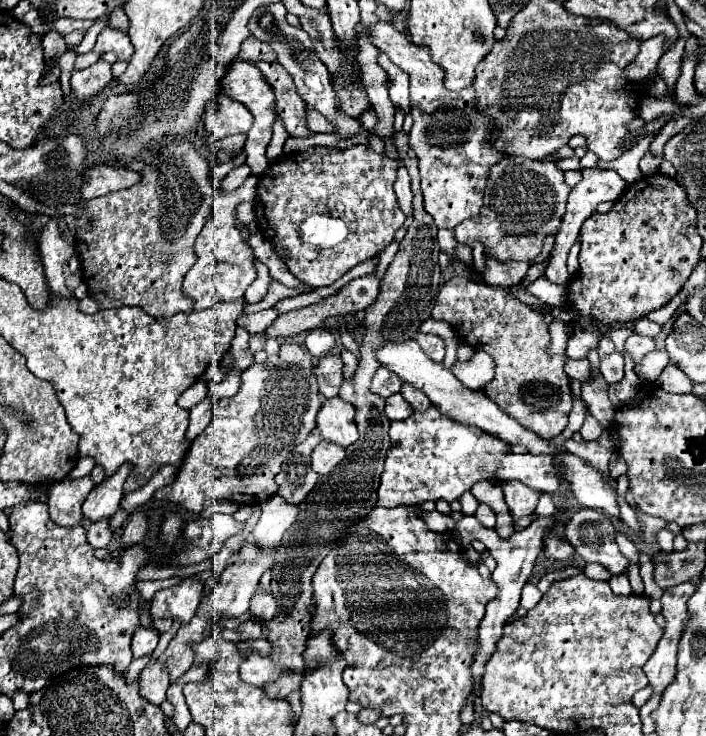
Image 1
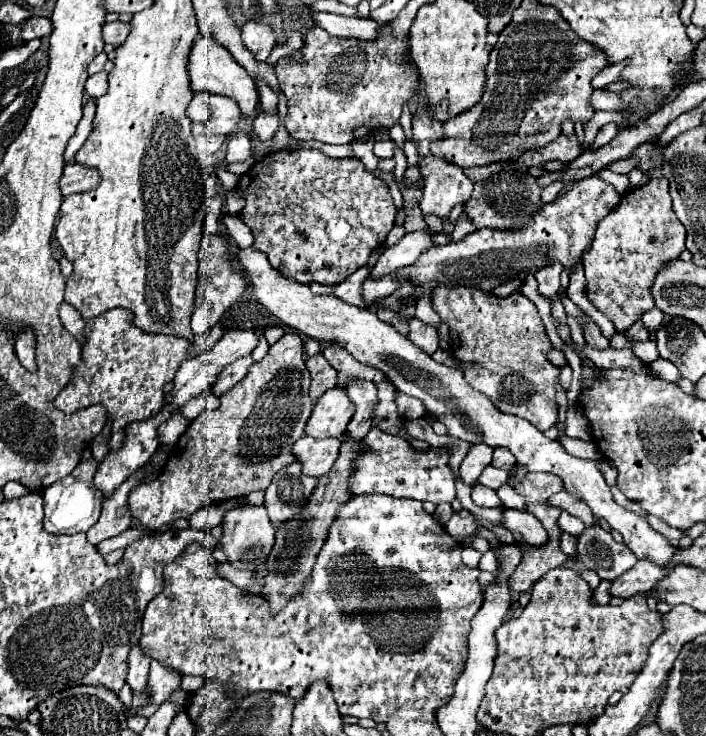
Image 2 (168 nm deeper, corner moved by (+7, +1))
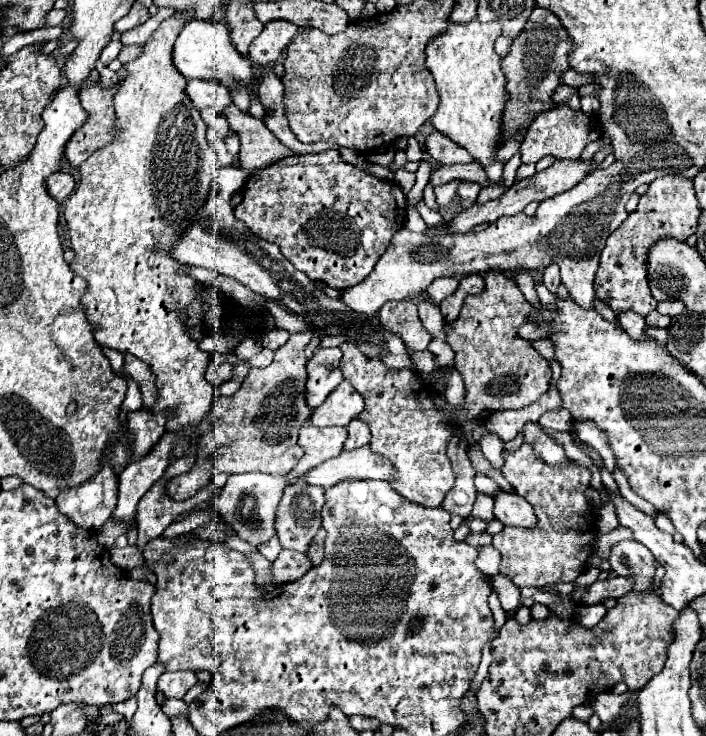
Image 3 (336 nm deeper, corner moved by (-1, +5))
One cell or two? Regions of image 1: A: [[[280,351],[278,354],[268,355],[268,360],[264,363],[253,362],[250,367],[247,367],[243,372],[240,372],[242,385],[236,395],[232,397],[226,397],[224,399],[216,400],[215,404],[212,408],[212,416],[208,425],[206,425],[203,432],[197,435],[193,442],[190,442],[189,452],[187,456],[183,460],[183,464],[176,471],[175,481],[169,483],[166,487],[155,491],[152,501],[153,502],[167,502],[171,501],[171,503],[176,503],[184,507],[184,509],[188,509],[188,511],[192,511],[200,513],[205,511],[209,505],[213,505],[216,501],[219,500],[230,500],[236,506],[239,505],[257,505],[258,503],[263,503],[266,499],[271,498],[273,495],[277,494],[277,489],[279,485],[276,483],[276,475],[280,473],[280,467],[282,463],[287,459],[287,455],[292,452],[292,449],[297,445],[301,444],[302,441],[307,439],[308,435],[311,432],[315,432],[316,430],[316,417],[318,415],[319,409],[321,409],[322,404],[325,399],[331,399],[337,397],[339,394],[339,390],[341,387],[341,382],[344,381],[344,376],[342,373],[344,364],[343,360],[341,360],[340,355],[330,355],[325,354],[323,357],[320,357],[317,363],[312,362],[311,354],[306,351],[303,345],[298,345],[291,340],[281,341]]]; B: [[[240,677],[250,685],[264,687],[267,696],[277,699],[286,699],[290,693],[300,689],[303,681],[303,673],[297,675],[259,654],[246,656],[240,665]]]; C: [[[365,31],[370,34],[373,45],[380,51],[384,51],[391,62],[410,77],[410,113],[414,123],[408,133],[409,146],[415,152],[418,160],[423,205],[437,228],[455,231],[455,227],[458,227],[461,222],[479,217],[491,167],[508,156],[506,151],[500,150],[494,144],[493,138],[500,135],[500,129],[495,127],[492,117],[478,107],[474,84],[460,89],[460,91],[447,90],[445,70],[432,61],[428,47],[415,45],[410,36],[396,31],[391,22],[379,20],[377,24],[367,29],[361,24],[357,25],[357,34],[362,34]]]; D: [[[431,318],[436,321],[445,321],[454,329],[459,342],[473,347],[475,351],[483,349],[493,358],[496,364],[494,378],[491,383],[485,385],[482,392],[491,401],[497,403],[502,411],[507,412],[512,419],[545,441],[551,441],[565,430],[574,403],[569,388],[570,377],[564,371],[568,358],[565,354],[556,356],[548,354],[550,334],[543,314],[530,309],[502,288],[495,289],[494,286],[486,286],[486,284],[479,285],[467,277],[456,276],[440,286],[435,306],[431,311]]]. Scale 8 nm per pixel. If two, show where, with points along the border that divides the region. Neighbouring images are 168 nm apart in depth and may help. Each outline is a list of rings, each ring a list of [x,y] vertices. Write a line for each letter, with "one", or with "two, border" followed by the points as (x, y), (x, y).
A: two, border (315, 363), (313, 374), (316, 378), (318, 391), (325, 398)
B: two, border (288, 671), (283, 672), (264, 686)
C: one
D: one

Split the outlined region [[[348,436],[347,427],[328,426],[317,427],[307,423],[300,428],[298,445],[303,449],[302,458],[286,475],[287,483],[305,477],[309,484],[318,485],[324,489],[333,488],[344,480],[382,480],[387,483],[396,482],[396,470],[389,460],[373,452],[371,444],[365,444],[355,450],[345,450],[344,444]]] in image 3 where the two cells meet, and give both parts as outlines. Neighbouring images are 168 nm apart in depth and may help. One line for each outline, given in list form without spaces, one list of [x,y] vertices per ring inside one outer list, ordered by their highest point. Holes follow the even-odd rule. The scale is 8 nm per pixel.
[[[311,423],[305,424],[300,428],[298,439],[303,455],[298,464],[286,475],[287,483],[291,484],[297,478],[305,477],[305,472],[323,464],[325,460],[339,456],[345,450],[347,436],[347,427],[317,427]]]
[[[370,443],[355,450],[343,450],[339,456],[325,460],[323,464],[305,472],[305,480],[309,484],[324,489],[333,488],[344,480],[382,480],[395,483],[396,477],[393,464],[384,455],[373,452]]]

